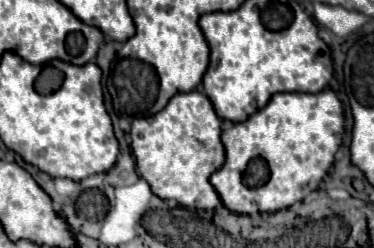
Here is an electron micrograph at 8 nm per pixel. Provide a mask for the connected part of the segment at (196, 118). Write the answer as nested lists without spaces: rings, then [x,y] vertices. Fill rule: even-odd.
[[[186,92],[170,98],[168,106],[154,118],[136,118],[130,138],[136,166],[152,192],[162,200],[176,200],[192,210],[214,210],[220,204],[210,184],[210,174],[224,162],[224,146],[220,142],[220,124],[212,102],[204,92]]]

